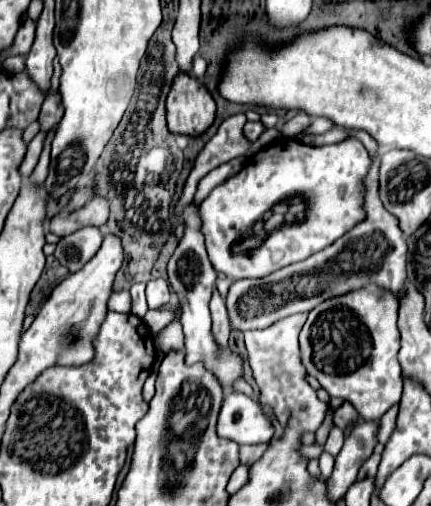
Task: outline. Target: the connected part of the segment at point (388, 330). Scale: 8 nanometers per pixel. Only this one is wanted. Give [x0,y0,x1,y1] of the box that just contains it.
[300,286,402,420]

